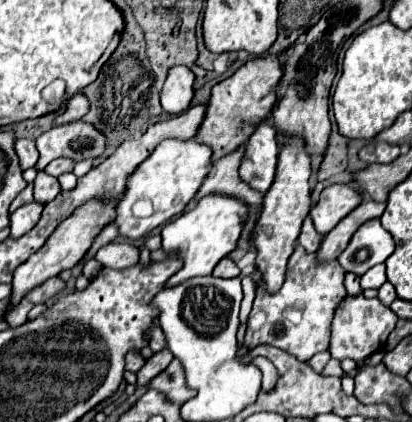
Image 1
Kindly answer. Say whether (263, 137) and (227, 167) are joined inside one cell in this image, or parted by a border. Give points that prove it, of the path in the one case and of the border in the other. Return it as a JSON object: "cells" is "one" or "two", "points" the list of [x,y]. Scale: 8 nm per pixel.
{"cells":"two","points":[[244,146],[243,160],[241,165],[239,165],[240,178],[243,180],[243,183],[255,188],[255,191],[260,191],[261,194]]}

